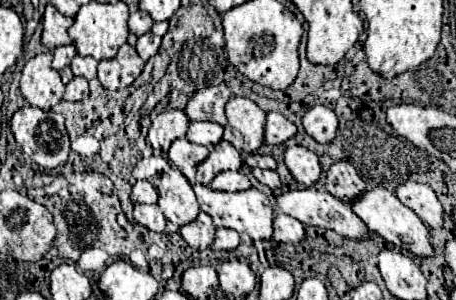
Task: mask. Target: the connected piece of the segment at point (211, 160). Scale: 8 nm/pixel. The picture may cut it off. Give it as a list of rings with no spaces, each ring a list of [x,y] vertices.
[[[219,141],[217,145],[213,145],[209,149],[209,157],[197,167],[195,181],[209,185],[217,173],[221,173],[225,169],[235,171],[235,169],[241,169],[241,165],[243,165],[241,153],[229,141]]]

